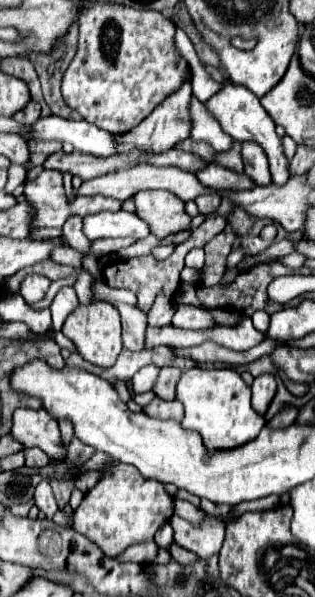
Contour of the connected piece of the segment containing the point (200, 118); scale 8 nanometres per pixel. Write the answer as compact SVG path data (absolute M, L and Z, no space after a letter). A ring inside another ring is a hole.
M192 95L190 102L191 134L189 138L199 140L199 142L209 142L217 152L227 150L233 142L229 134L221 130L221 126L215 122L209 112L205 112L205 106L195 96Z

